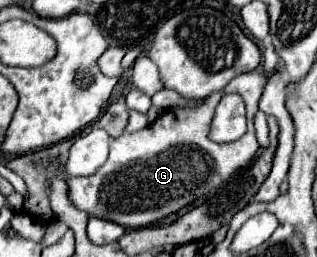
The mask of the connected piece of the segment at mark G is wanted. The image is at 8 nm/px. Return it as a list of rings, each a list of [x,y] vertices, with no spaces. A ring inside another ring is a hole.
[[[258,71],[234,77],[224,91],[210,95],[196,107],[164,109],[162,115],[138,133],[120,135],[110,143],[108,161],[88,177],[68,179],[72,203],[94,217],[122,223],[128,229],[148,227],[166,215],[172,215],[194,199],[214,191],[236,169],[248,167],[260,145],[254,135],[254,113],[266,85],[266,75]],[[224,93],[238,93],[248,103],[248,131],[232,143],[214,143],[208,139],[208,127],[214,107]]]

